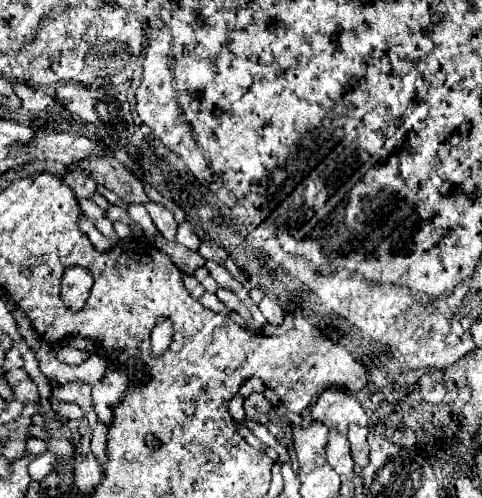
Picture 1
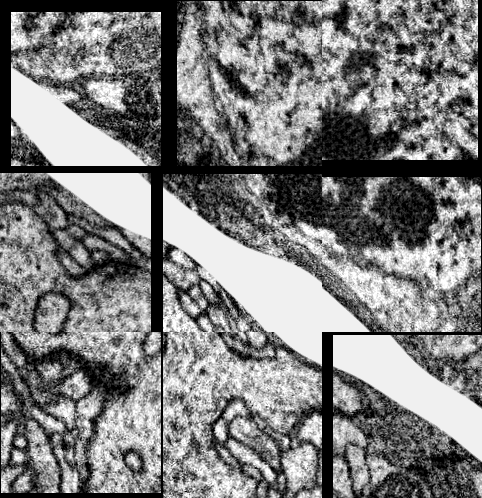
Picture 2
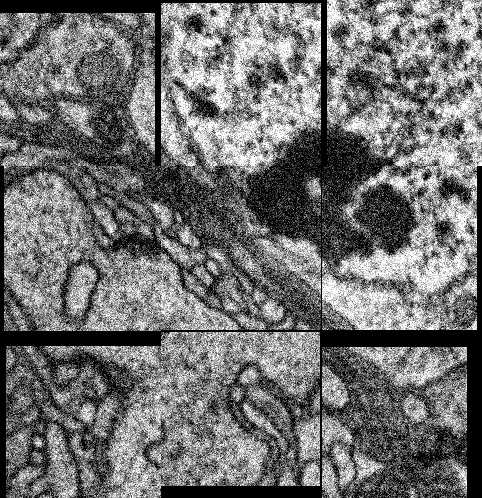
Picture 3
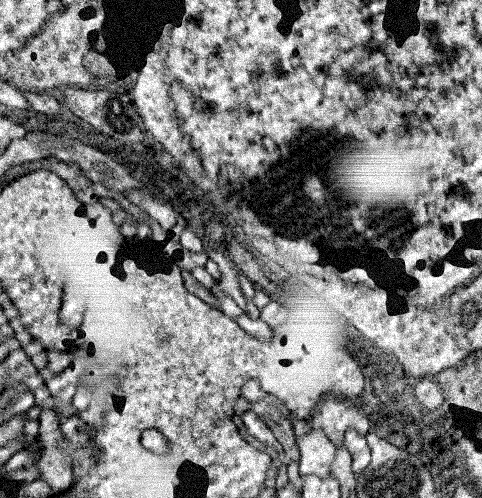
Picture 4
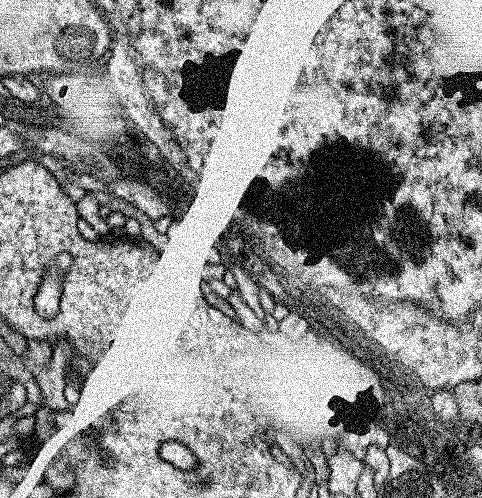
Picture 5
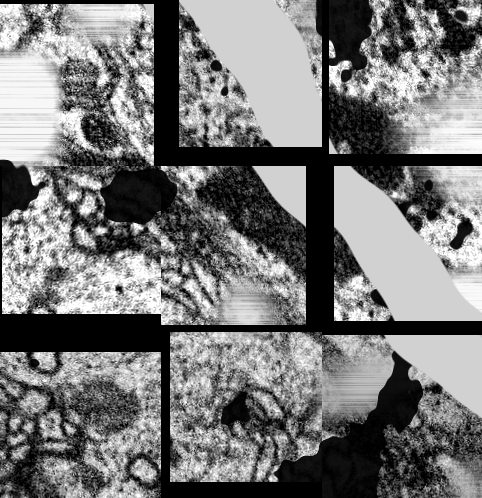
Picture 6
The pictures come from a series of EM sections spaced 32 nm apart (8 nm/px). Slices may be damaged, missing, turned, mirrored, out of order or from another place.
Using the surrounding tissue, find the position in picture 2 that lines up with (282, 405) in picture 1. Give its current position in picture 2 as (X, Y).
(267, 426)

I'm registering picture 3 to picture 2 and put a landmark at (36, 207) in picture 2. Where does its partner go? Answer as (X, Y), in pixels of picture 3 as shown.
(68, 174)

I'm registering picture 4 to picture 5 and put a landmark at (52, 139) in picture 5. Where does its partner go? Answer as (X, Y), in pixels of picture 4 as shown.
(69, 149)

